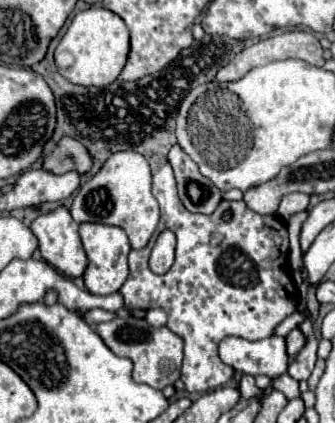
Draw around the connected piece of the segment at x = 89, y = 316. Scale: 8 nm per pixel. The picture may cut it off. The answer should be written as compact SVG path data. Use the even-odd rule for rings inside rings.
M94 308L94 310L88 310L86 314L82 314L82 320L90 326L96 326L100 322L108 322L112 320L116 314L114 312L108 312L108 310L100 310L100 308Z

